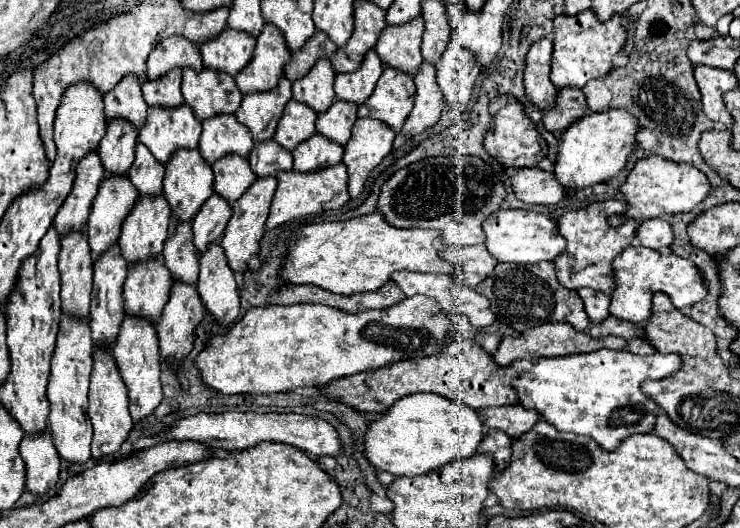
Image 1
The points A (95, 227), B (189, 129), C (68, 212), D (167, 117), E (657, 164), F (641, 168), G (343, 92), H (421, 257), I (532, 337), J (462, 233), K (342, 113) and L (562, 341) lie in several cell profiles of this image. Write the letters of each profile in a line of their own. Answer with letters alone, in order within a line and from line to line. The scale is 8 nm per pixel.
A
B D
C
E F
G
H
I L
J
K

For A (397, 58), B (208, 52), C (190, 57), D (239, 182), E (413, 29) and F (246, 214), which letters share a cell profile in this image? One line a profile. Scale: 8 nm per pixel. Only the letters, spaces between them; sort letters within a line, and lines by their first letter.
A E
B
C
D
F

